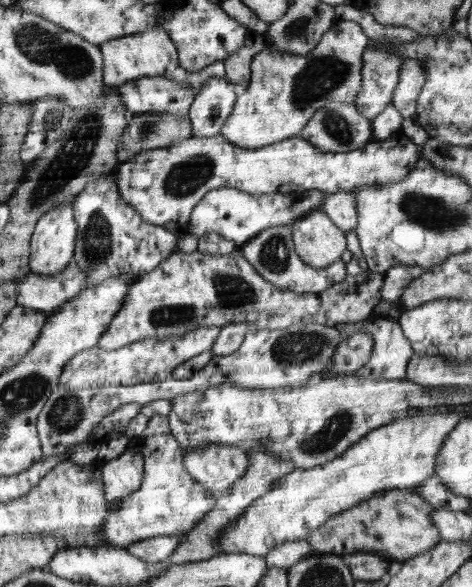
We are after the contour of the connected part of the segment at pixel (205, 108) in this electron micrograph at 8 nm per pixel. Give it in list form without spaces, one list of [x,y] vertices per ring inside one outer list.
[[[226,77],[208,80],[202,90],[196,94],[196,99],[191,103],[189,113],[186,117],[190,119],[191,128],[196,137],[212,137],[220,133],[226,119],[232,113],[233,104],[237,100],[239,91],[230,84]]]

